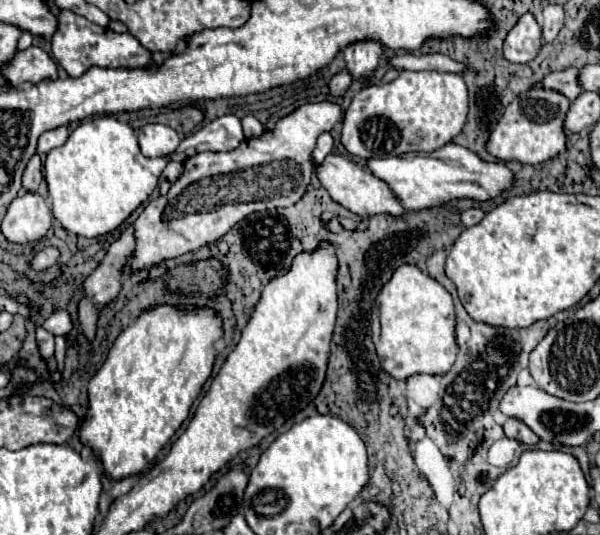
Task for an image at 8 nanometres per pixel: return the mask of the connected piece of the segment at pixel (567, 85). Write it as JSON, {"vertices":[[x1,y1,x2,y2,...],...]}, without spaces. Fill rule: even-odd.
{"vertices":[[564,68,558,72,550,72,538,86,560,90,566,98,576,100,582,94,582,88,578,84,578,76,580,76,580,68]]}

